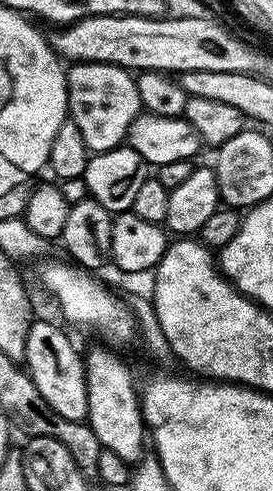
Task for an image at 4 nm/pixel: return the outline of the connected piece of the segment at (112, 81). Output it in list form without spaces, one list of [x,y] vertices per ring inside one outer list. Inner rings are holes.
[[[75,62],[66,69],[67,110],[85,138],[88,153],[108,152],[120,147],[127,131],[143,111],[135,76],[128,69],[105,62]]]

